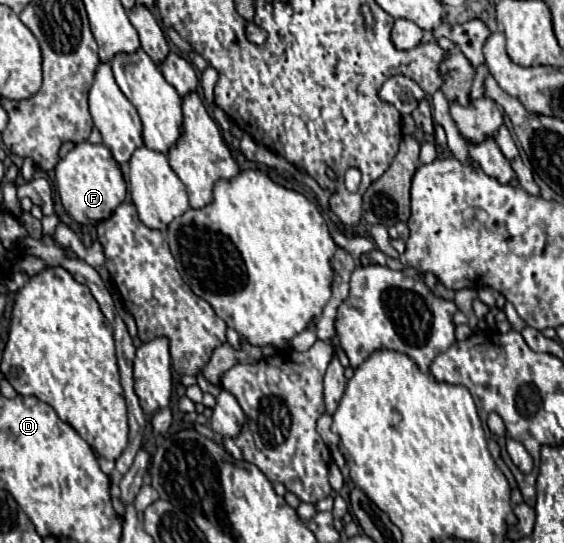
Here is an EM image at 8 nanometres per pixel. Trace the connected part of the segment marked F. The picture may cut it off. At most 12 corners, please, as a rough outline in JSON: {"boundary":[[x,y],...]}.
{"boundary":[[78,143],[56,165],[56,189],[82,225],[126,197],[106,145]]}

